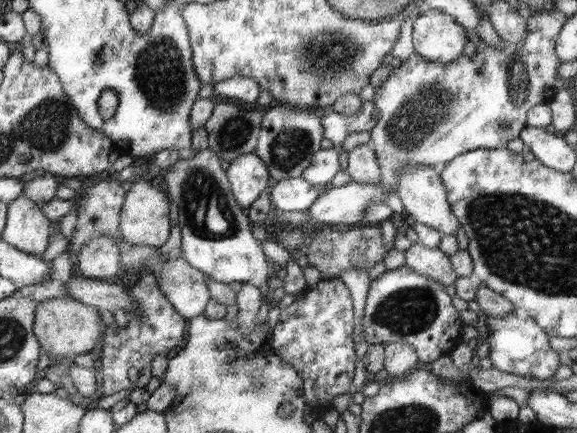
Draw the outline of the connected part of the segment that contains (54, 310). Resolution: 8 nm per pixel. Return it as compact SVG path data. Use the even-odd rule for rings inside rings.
M70 297L41 303L36 312L35 336L51 359L50 366L61 360L73 361L79 354L90 353L98 340L102 340L102 334L106 330L106 324L100 316L96 308Z

